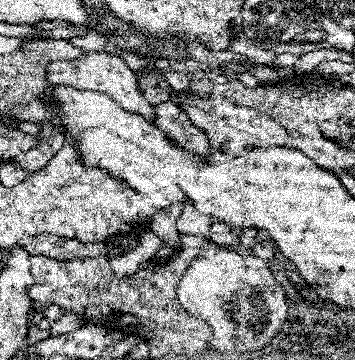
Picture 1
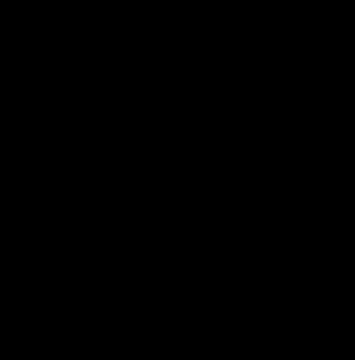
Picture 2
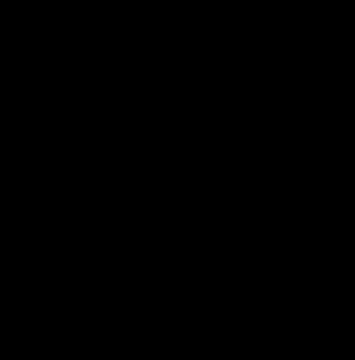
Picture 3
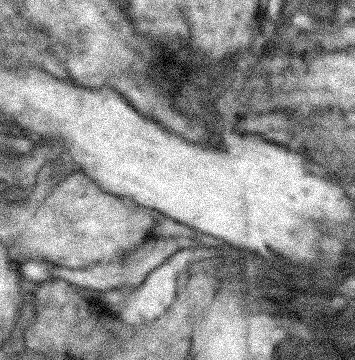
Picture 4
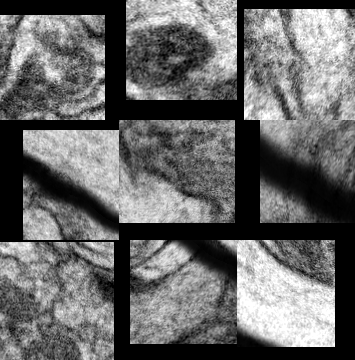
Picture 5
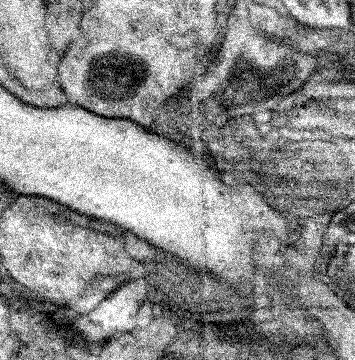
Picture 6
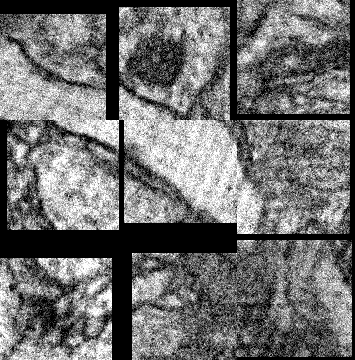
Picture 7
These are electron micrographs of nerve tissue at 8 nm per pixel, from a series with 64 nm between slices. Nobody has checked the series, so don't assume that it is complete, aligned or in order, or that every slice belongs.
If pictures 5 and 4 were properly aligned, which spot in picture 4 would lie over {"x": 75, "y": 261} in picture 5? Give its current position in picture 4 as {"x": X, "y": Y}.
{"x": 51, "y": 285}

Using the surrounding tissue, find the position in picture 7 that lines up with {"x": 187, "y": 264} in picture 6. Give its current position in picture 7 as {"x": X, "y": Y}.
{"x": 229, "y": 263}

